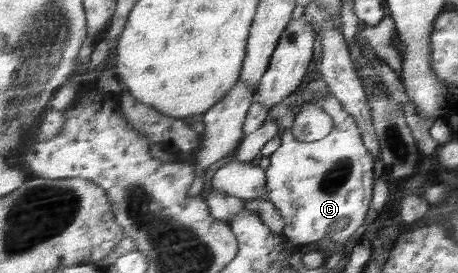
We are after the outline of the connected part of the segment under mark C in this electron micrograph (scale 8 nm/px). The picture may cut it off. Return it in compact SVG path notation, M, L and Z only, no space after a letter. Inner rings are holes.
M329 92L325 97L325 106L335 120L335 130L329 138L317 142L303 142L299 140L292 128L281 133L283 145L271 159L267 169L268 199L285 220L284 233L297 246L319 242L323 238L331 238L337 244L347 244L355 240L357 232L367 224L371 202L373 202L373 188L377 182L375 174L375 155L367 148L363 130L357 122L357 118L345 110L343 102Z

